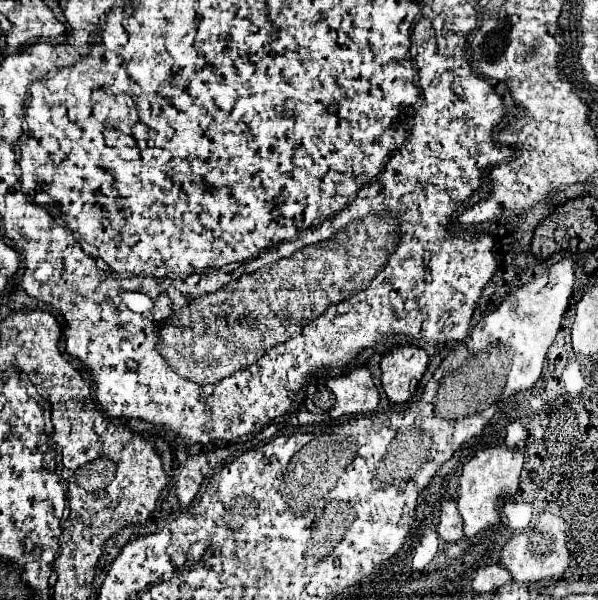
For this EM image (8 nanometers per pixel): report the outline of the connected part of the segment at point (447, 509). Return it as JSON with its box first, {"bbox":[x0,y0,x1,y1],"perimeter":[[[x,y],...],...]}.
{"bbox":[438,501,464,541],"perimeter":[[[446,501],[440,509],[440,522],[438,524],[438,535],[446,541],[458,541],[464,531],[462,531],[462,517],[458,513],[458,507],[454,501]]]}

